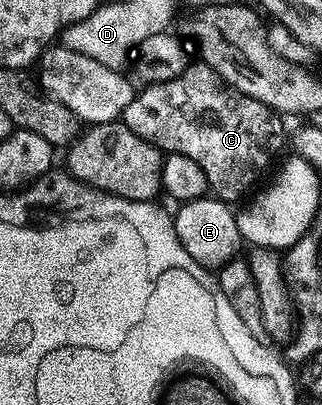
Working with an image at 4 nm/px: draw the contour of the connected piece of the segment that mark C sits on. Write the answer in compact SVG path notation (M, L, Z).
M190 64L174 79L160 83L149 83L134 95L132 104L124 108L120 122L128 127L136 136L152 143L157 150L169 154L188 156L198 163L207 176L207 184L213 197L221 198L227 204L234 204L237 198L251 193L250 185L262 174L262 169L274 158L274 153L282 146L281 117L270 110L260 100L252 100L252 96L241 94L205 64Z

